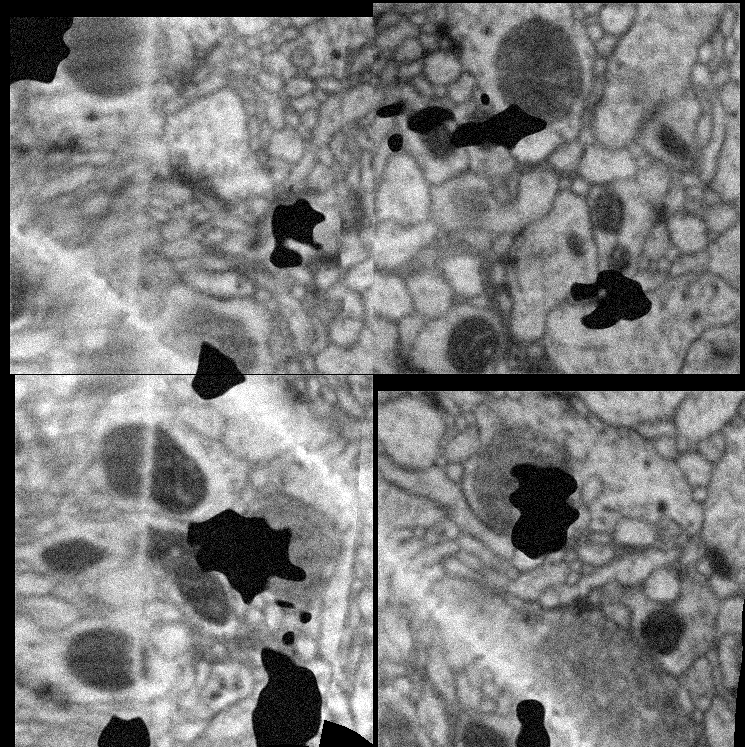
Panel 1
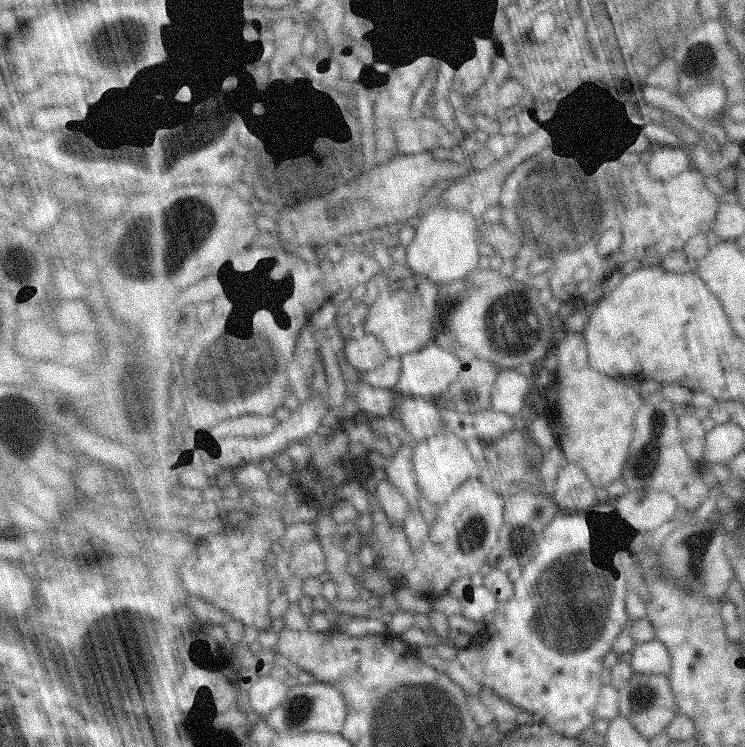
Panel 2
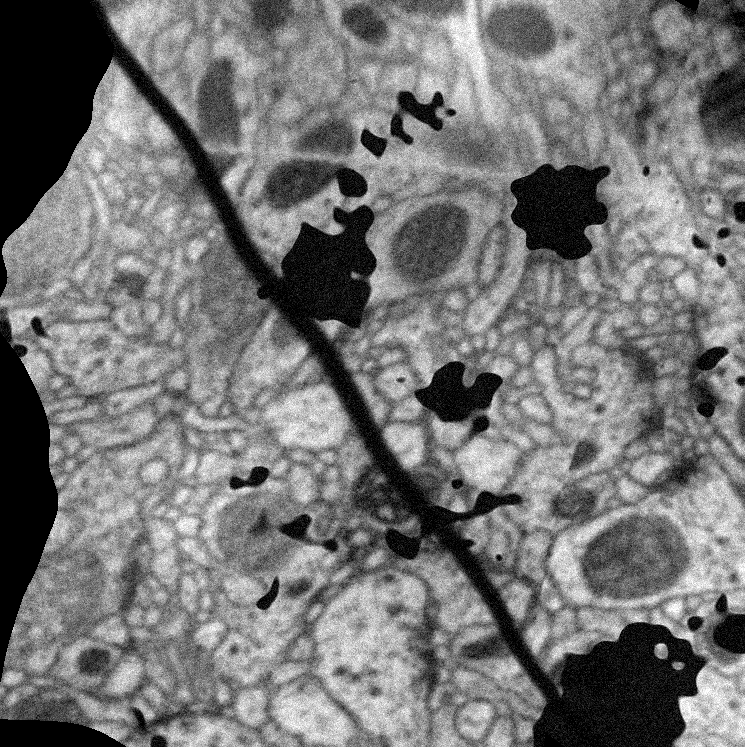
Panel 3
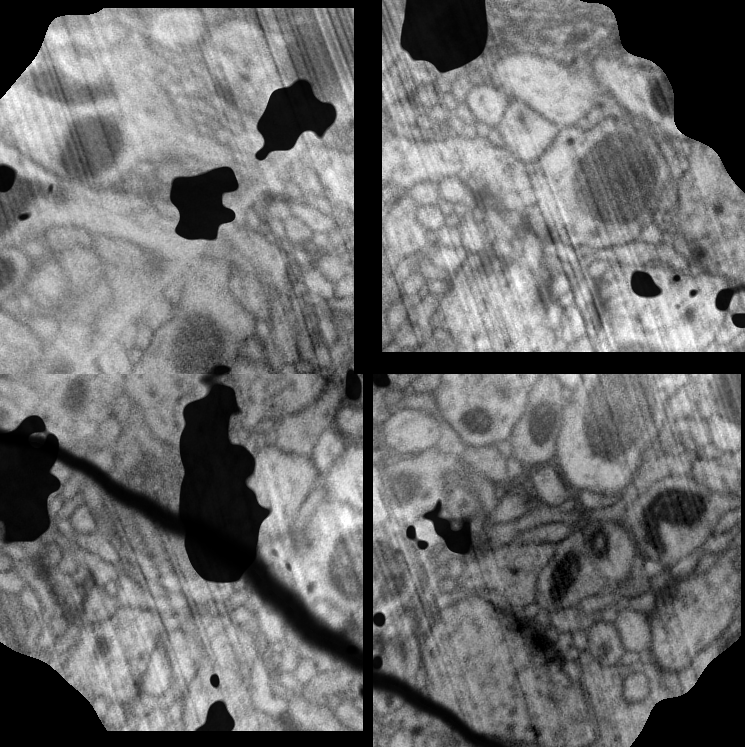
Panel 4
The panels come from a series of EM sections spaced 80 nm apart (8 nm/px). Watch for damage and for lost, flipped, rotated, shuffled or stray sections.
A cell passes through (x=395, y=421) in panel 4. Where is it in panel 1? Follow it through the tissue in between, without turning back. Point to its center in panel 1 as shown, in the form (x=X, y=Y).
(x=405, y=196)

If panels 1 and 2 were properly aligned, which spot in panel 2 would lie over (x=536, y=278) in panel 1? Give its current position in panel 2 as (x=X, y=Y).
(x=576, y=396)

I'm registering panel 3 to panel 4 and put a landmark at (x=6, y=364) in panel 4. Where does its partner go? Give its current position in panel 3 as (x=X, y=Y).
(x=309, y=97)

